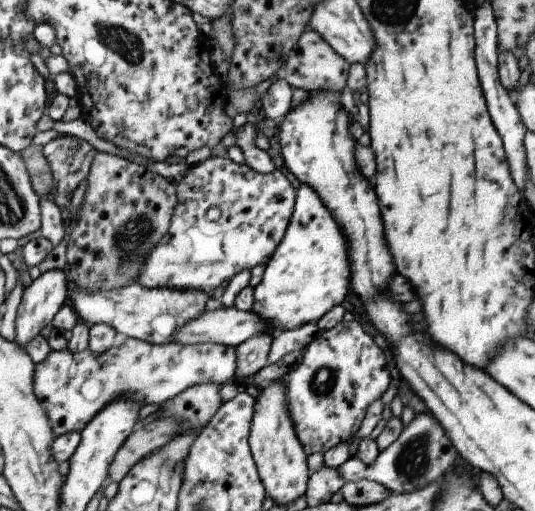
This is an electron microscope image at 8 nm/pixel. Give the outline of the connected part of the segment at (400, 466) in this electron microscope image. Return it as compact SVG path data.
M415 414L414 420L404 428L397 440L380 452L376 462L365 465L358 457L350 457L336 472L345 483L366 479L381 484L391 493L411 493L444 477L452 469L449 466L453 464L453 456L457 458L457 452L453 450L443 428L433 424L429 416Z

